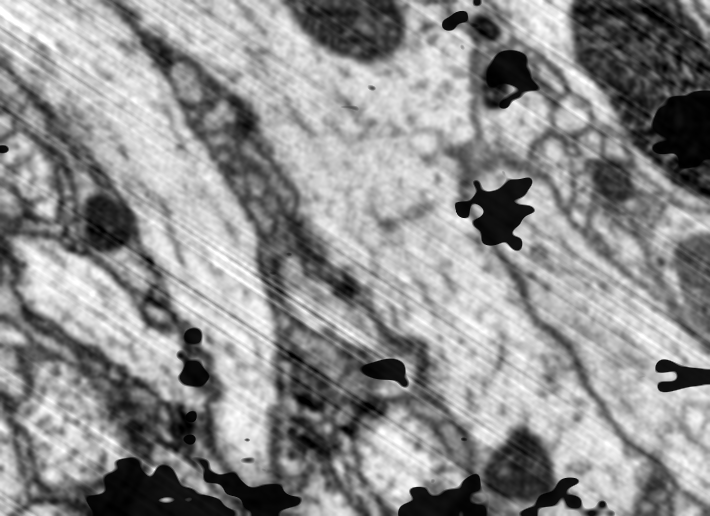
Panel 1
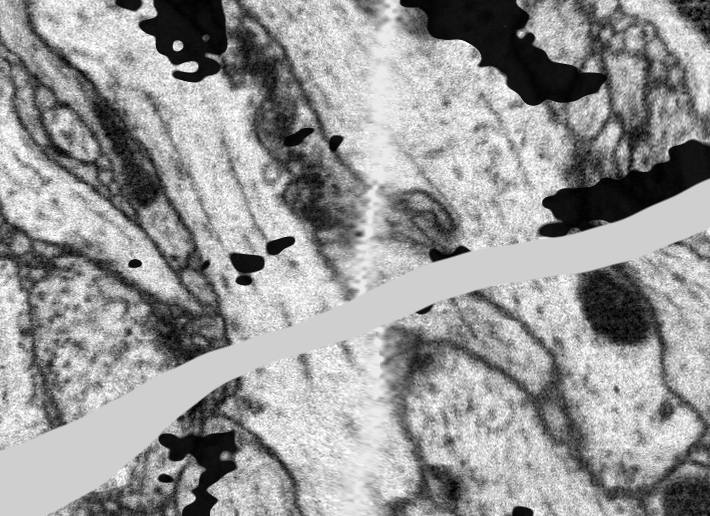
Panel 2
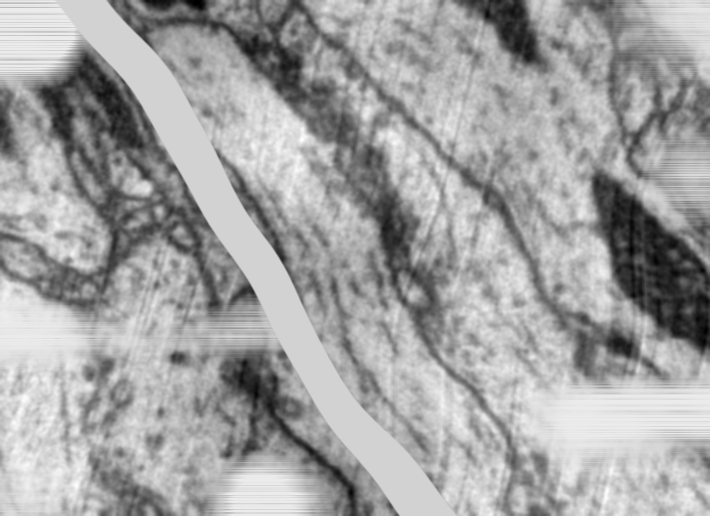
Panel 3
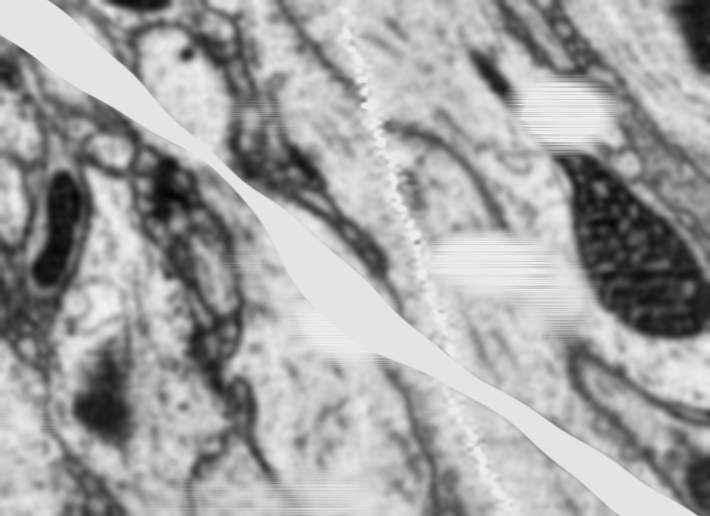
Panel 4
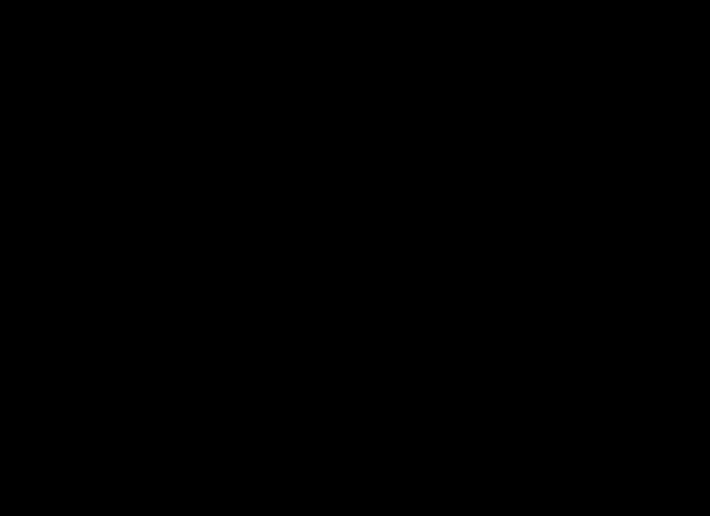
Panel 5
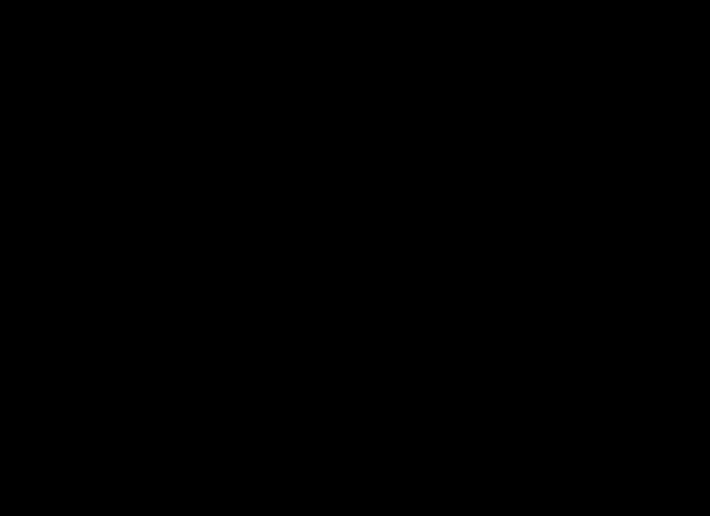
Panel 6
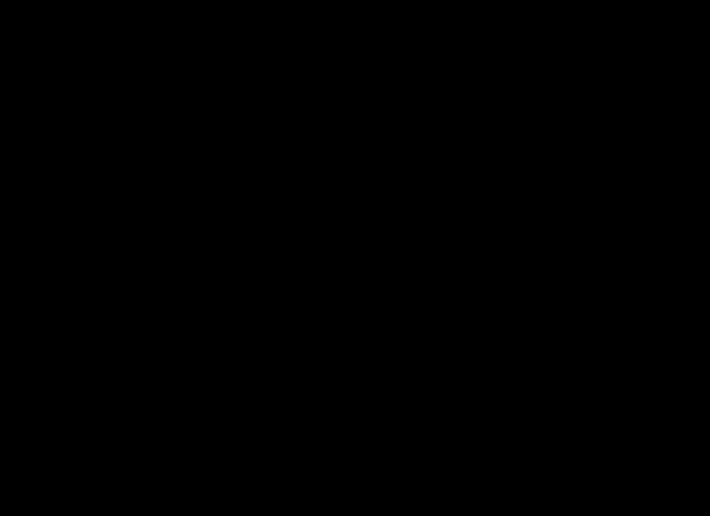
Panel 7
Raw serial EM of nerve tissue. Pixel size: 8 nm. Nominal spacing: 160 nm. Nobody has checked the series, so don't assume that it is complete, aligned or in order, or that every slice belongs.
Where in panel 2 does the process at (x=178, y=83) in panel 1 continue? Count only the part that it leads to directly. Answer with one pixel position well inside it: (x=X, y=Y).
(x=228, y=9)

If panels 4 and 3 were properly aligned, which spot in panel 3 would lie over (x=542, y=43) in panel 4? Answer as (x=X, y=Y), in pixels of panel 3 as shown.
(x=608, y=31)

